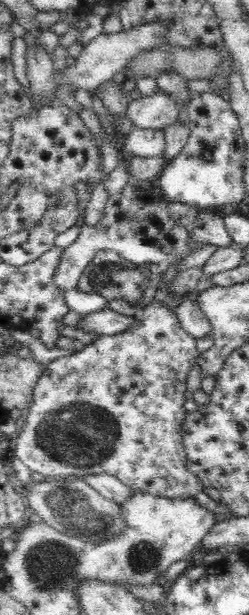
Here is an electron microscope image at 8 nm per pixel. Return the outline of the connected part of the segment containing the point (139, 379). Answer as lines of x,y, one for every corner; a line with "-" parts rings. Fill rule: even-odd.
165,296
163,301
153,300
149,306
146,306
139,313
139,327
129,331
129,333
121,333
121,335
105,335
103,334
95,343
91,343
73,352
68,356
59,357
51,361
48,365
46,375
43,375
37,383
31,407
24,413
24,417
19,425
17,432
16,459
18,459
25,467
28,467
33,473
44,475
47,479
58,478
67,473
75,473
83,475
86,473
108,473
120,479
129,488
139,488
149,490
155,494
163,496
193,496
197,491
203,491
197,479
195,479
185,469
186,457
182,451
181,445
181,424
182,417
186,410
183,407
184,391
186,389
186,378
188,372
194,366
197,366
197,357
199,351
195,347
196,340
193,339
181,327
179,320
176,318
175,312
168,309
163,303
171,301
174,297

